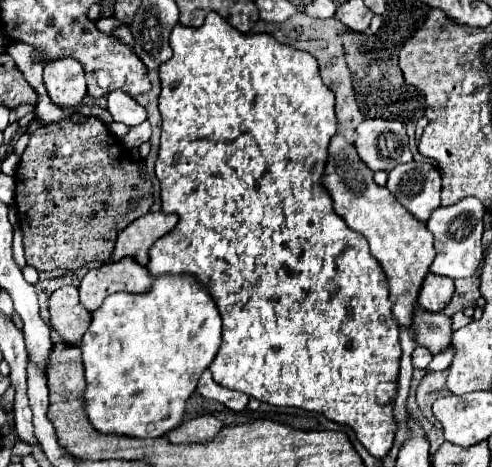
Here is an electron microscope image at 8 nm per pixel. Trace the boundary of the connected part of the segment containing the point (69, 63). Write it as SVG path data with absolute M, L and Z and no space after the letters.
M73 57L45 63L43 79L51 101L59 107L77 107L87 93L83 67Z

